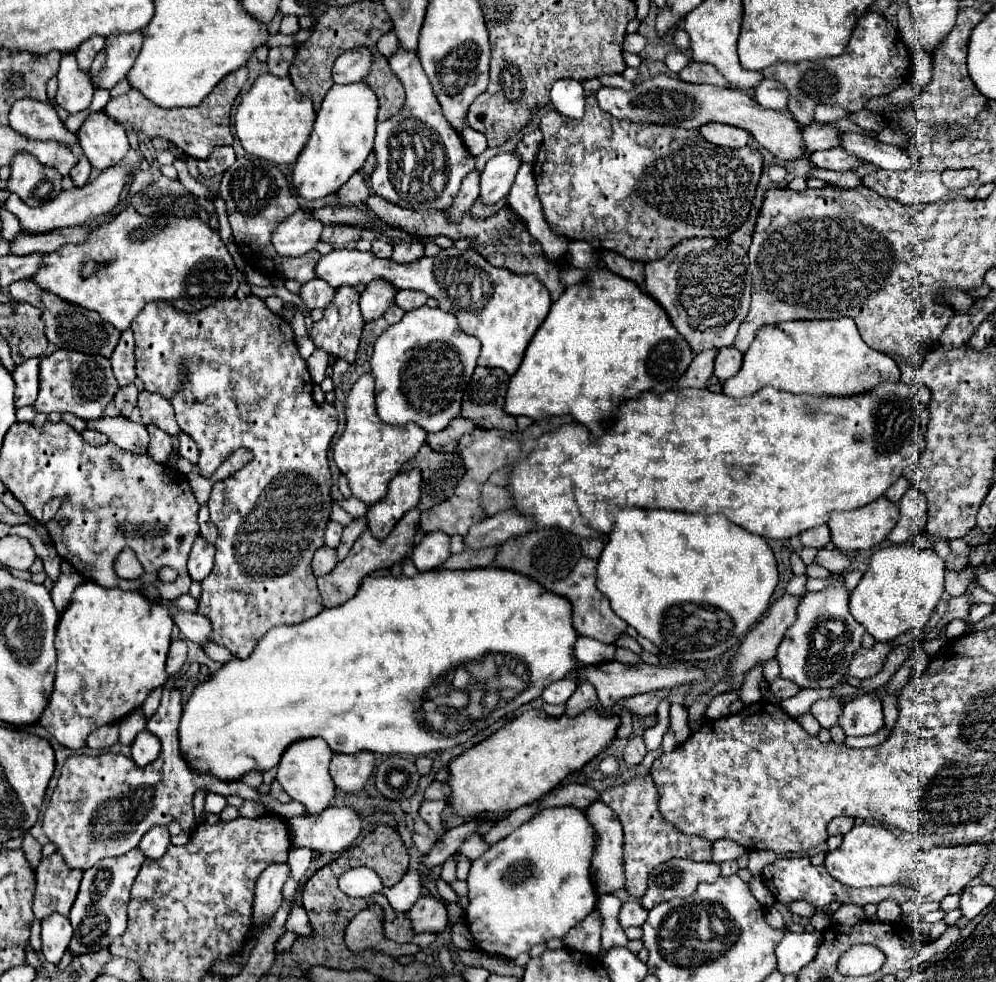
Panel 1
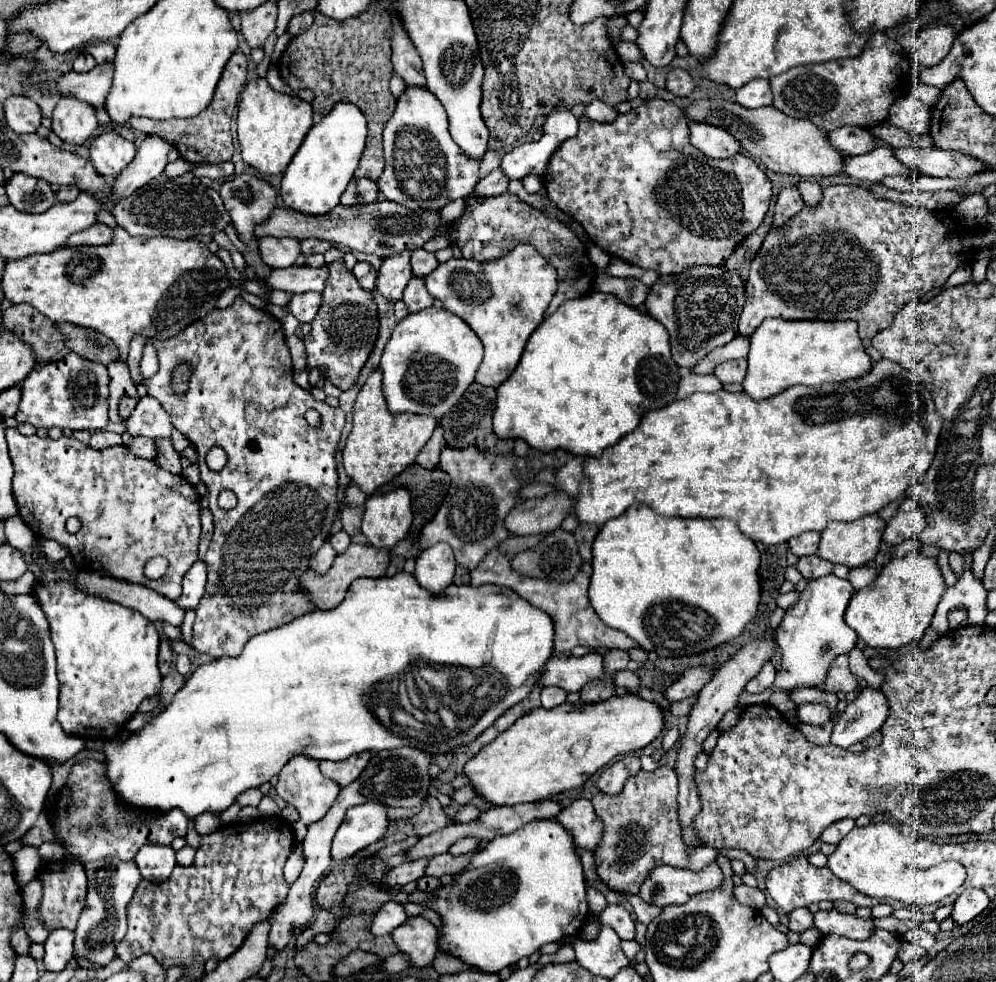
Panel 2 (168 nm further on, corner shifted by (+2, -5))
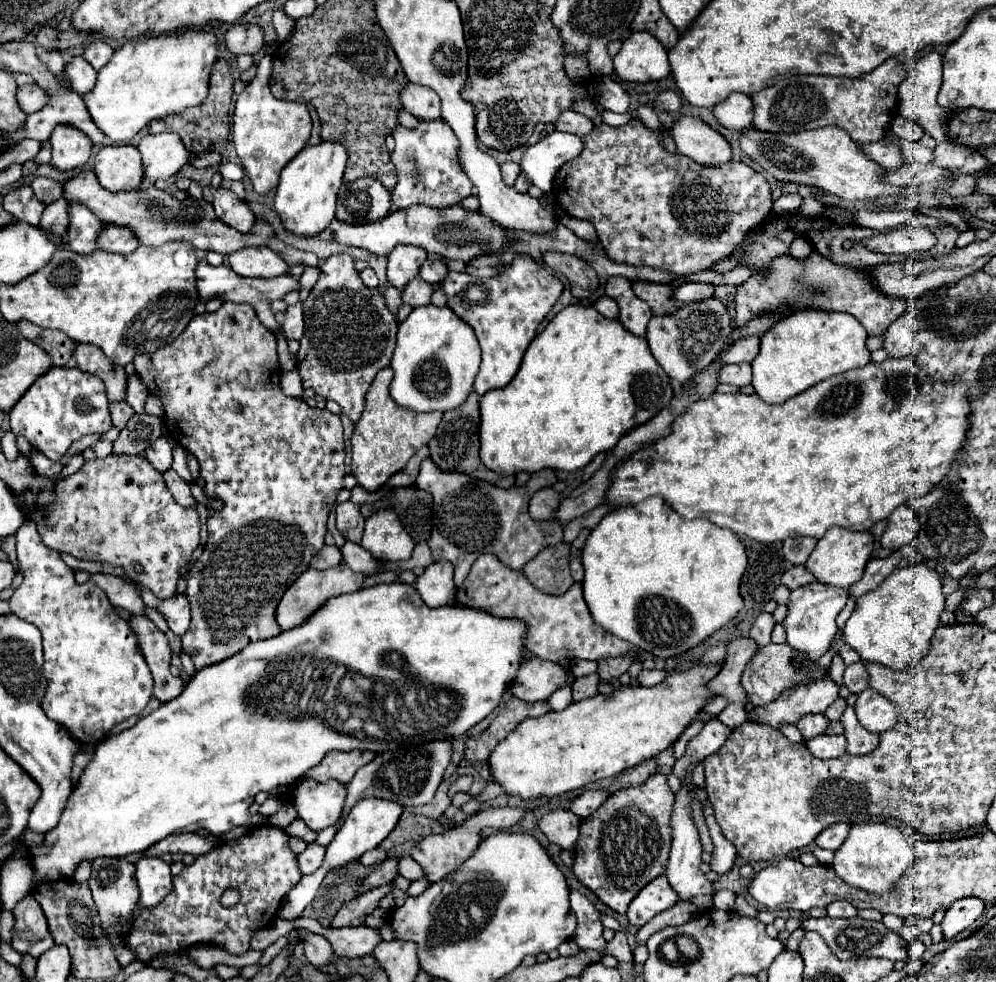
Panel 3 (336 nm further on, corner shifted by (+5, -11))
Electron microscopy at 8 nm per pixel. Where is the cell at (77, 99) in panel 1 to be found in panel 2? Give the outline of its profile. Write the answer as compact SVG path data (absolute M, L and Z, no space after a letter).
M64 96L56 104L52 116L52 130L62 140L70 144L82 144L96 134L98 126L100 124L96 118L96 110L90 104L78 102L78 98L74 96Z

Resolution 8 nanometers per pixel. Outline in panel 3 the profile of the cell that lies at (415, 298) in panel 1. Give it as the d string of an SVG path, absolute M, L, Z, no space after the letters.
M421 276L413 278L405 290L403 290L403 302L409 306L427 306L431 304L431 294L433 294L433 286L427 284Z

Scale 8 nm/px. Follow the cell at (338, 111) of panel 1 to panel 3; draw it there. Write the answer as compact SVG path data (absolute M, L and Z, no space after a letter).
M321 142L317 146L305 146L281 172L281 180L275 192L275 212L283 228L301 238L313 238L321 234L335 218L337 192L343 182L343 168L347 164L343 146Z

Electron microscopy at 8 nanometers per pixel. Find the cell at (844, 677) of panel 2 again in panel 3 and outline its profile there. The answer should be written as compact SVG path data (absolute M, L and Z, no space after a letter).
M827 676L809 686L795 686L783 692L779 700L767 706L755 706L747 710L751 722L769 724L781 728L781 724L797 724L797 720L809 712L825 712L829 704L839 698L839 686Z

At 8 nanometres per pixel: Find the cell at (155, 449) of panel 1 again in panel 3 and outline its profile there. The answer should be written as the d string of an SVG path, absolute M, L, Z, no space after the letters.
M167 470L163 476L165 476L167 488L171 490L173 498L175 498L183 508L195 508L195 506L197 506L195 498L191 496L191 488L189 488L189 484L187 484L183 478L179 478L173 470Z

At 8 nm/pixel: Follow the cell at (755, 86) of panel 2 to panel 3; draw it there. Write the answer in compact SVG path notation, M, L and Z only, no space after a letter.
M735 92L735 94L727 96L727 100L723 100L723 102L717 104L713 108L713 114L715 114L717 122L721 126L725 126L727 130L743 132L743 130L751 128L753 104L751 104L751 98L747 94Z

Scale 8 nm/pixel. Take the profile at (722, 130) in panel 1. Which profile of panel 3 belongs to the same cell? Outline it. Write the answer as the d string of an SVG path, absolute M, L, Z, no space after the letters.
M681 116L673 122L671 136L677 144L679 154L699 164L721 166L733 158L729 142L699 118Z

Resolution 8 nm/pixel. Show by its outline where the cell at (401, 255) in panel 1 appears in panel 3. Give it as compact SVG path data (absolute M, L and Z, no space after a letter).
M427 260L427 262L421 266L419 276L421 276L423 280L427 280L429 284L437 286L439 282L443 282L443 280L445 280L447 272L449 272L449 270L447 270L447 262L443 262L443 260L437 260L437 262Z

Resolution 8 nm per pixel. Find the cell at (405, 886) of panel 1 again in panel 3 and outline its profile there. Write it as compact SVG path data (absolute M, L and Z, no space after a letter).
M299 920L299 922L303 924L303 928L309 928L311 932L319 932L321 936L325 936L331 942L333 952L345 958L367 956L381 940L377 930L369 926L347 926L347 928L333 930L333 928L319 926L315 920Z

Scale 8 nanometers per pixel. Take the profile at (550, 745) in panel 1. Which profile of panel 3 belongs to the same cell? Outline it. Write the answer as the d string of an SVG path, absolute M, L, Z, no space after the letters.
M723 662L695 664L683 672L669 672L665 682L651 688L621 686L611 696L597 694L581 702L571 702L561 712L527 718L493 750L489 758L493 778L507 794L529 800L537 796L559 796L621 774L647 758L655 758L675 744L707 702L717 696L707 688L707 682L721 668Z

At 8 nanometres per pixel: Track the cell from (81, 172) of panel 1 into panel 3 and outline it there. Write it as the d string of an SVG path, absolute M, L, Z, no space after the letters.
M61 198L49 204L41 216L39 228L49 236L65 236L67 232L67 200Z

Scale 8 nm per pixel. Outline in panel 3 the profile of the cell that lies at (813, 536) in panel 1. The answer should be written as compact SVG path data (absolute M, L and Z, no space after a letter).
M807 536L787 538L787 540L783 540L783 556L791 564L805 564L809 554L813 552L815 544L817 544L817 540L815 538L807 538Z

